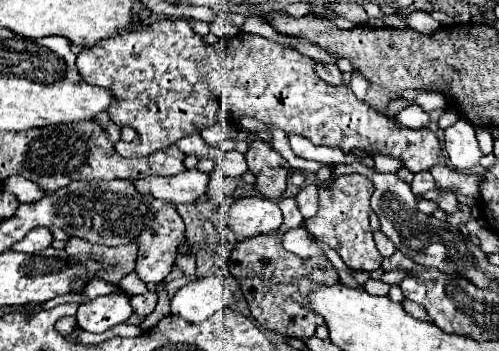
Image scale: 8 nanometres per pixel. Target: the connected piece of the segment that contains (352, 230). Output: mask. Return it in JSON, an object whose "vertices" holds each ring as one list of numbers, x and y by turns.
{"vertices":[[362,174,330,176,326,188,318,188,318,214,305,220,308,231,323,243,329,245,341,256,344,264,352,270,376,270,380,268,382,256,374,246,370,228,370,196,374,192,372,180]]}

